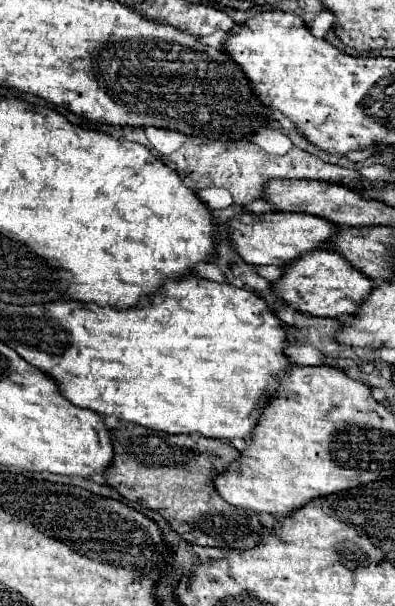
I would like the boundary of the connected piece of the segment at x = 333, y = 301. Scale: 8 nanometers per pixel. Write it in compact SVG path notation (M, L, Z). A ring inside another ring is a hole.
M315 251L303 257L303 261L295 261L295 265L285 267L285 275L273 283L277 295L289 303L293 309L337 319L341 315L355 315L361 303L373 291L373 281L365 277L359 269L355 269L345 257L337 251ZM331 261L331 263L329 263Z

